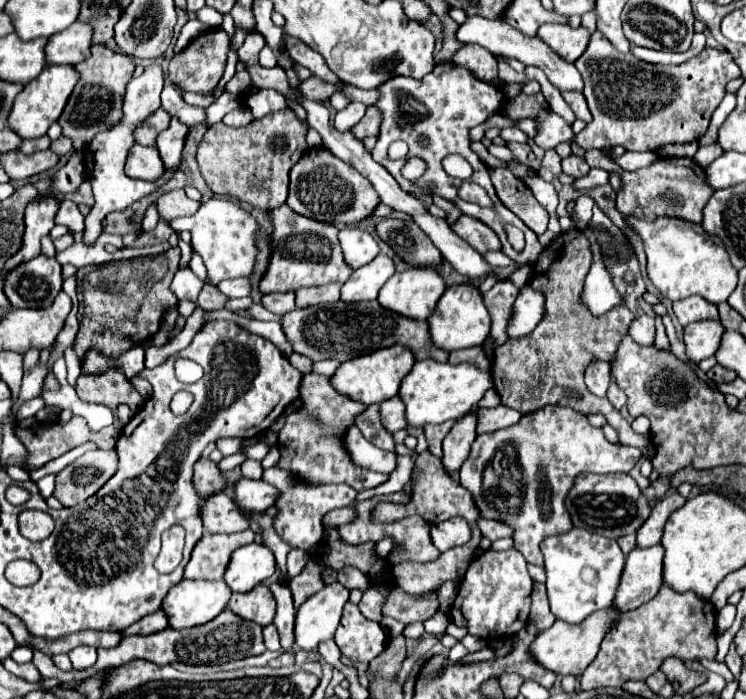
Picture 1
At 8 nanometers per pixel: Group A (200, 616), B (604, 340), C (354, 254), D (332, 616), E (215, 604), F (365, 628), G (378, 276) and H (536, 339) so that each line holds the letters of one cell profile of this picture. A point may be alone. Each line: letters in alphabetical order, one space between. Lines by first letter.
A E
B H
C
D
F
G

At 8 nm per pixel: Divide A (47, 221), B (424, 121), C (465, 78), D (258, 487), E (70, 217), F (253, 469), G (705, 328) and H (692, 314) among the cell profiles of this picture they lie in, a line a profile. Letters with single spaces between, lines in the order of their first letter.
A
B C
D
E
F
G
H

